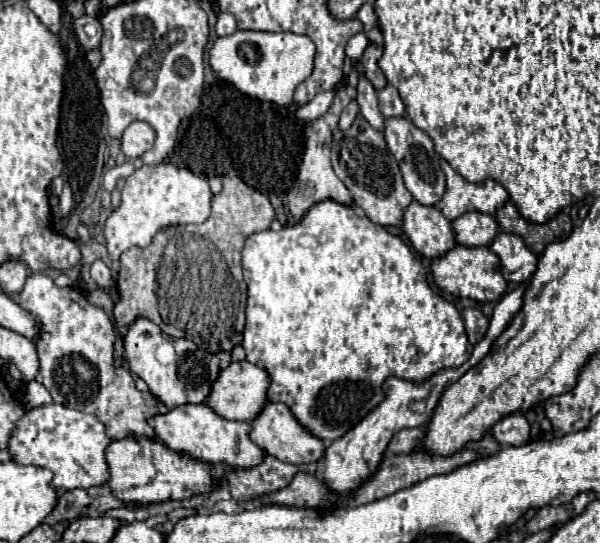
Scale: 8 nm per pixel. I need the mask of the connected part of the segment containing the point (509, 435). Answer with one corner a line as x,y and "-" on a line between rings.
512,413
492,427
492,435
500,445
526,445
530,441
530,423
522,413

